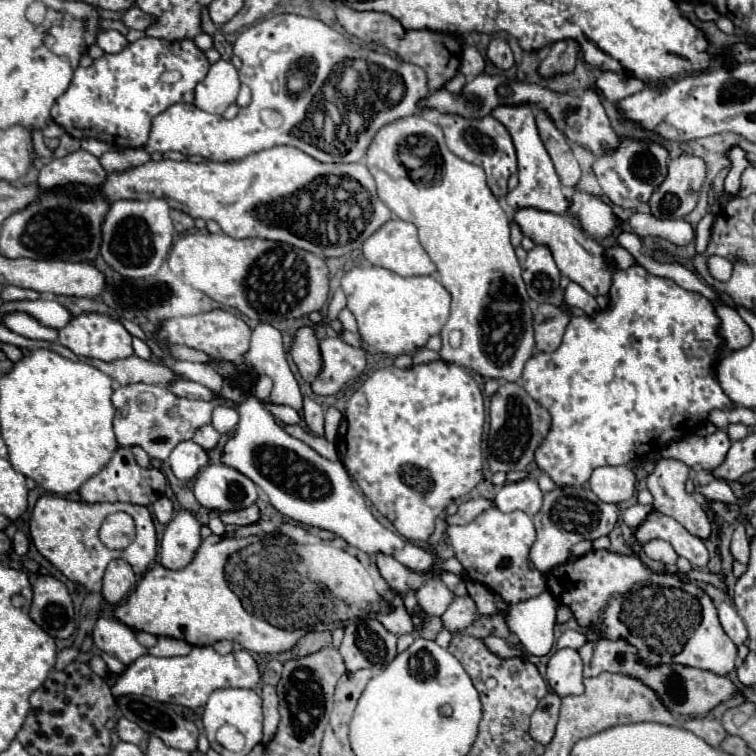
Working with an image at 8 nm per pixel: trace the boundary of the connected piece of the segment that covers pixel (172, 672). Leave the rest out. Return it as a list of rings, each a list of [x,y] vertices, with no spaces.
[[[196,646],[188,656],[156,658],[140,656],[120,674],[118,682],[112,686],[114,698],[126,694],[146,694],[156,702],[172,702],[186,708],[200,708],[208,702],[208,696],[218,688],[256,688],[260,682],[260,672],[256,660],[246,650],[236,650],[226,656],[214,652],[212,646]]]

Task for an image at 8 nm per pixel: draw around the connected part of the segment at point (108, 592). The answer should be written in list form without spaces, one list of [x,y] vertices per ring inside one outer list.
[[[112,560],[106,568],[106,574],[104,574],[102,594],[108,602],[116,604],[118,600],[122,600],[130,592],[134,582],[136,582],[134,570],[126,560]]]

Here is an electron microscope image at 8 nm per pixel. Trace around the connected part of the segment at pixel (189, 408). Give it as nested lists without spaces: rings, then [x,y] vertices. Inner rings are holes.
[[[130,384],[130,386],[118,386],[112,394],[112,404],[116,408],[114,414],[114,434],[122,448],[134,448],[140,446],[148,452],[150,458],[164,462],[170,452],[186,438],[192,438],[194,430],[198,430],[204,424],[210,424],[210,414],[214,406],[234,406],[226,400],[212,400],[212,402],[200,402],[200,400],[188,400],[178,398],[168,388],[152,386],[152,384]]]

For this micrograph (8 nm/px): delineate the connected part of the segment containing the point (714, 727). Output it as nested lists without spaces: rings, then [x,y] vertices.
[[[696,716],[696,718],[688,718],[684,722],[684,728],[694,732],[696,736],[700,736],[702,740],[706,740],[710,746],[718,748],[720,742],[726,738],[726,730],[724,726],[720,724],[720,720],[714,720],[714,718],[706,718],[706,716]]]

